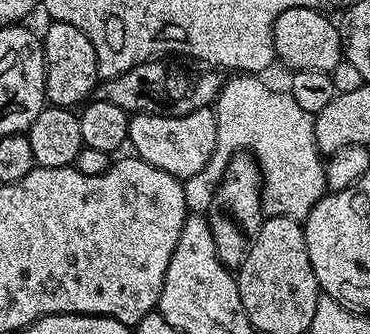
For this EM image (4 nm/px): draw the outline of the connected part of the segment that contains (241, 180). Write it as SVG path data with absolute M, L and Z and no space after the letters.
M236 152L230 157L210 199L208 221L212 228L212 240L216 243L216 256L231 272L237 271L244 264L248 248L252 248L264 221L262 169L258 167L258 161L253 154Z

